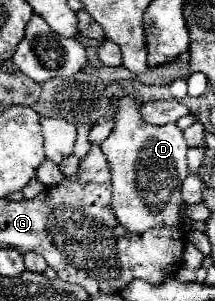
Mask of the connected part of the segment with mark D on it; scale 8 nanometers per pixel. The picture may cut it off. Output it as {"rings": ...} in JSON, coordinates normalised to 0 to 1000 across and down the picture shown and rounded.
{"rings":[[[581,312],[535,359],[535,419],[470,498],[516,565],[535,718],[600,771],[674,771],[730,744],[805,751],[851,731],[898,744],[860,718],[842,664],[842,611],[870,585],[870,498],[823,412],[684,412],[656,385],[656,352],[609,312]]]}

